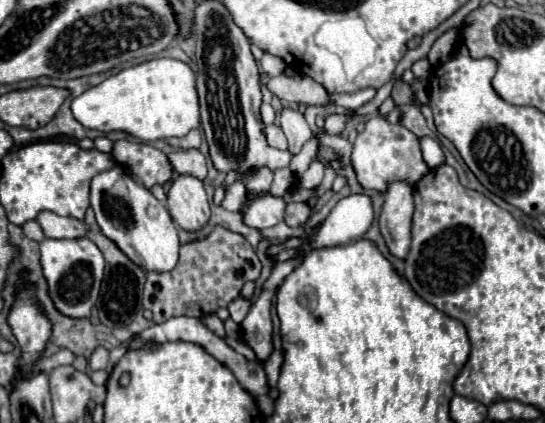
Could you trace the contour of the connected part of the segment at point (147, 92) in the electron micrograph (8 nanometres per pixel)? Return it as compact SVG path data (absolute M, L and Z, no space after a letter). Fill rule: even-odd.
M156 58L150 62L142 62L138 66L126 68L106 78L102 84L88 88L84 94L74 98L74 118L86 128L100 130L100 132L122 130L144 142L170 138L170 136L186 136L190 130L200 128L200 104L198 104L198 92L196 92L196 76L192 68L182 60Z

